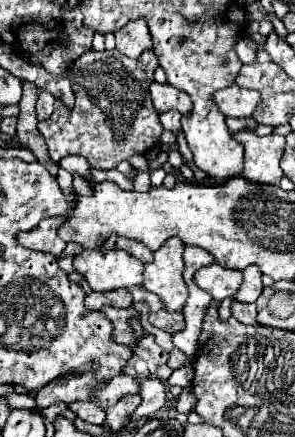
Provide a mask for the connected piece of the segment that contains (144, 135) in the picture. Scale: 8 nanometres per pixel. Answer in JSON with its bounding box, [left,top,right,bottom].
[38,50,164,170]

